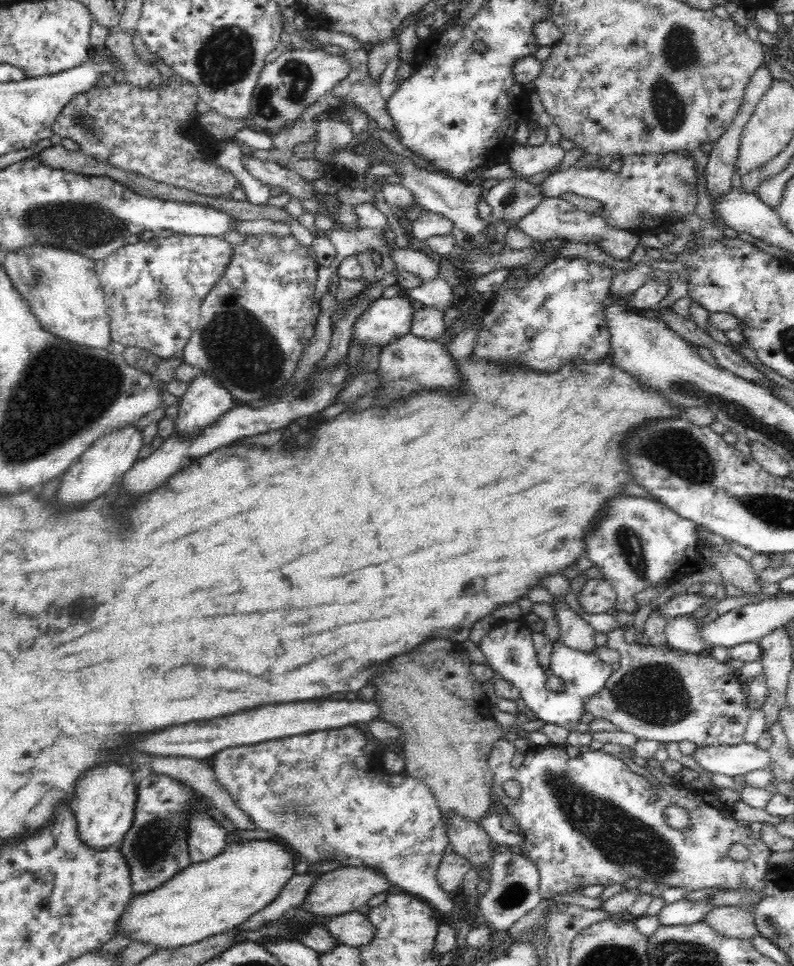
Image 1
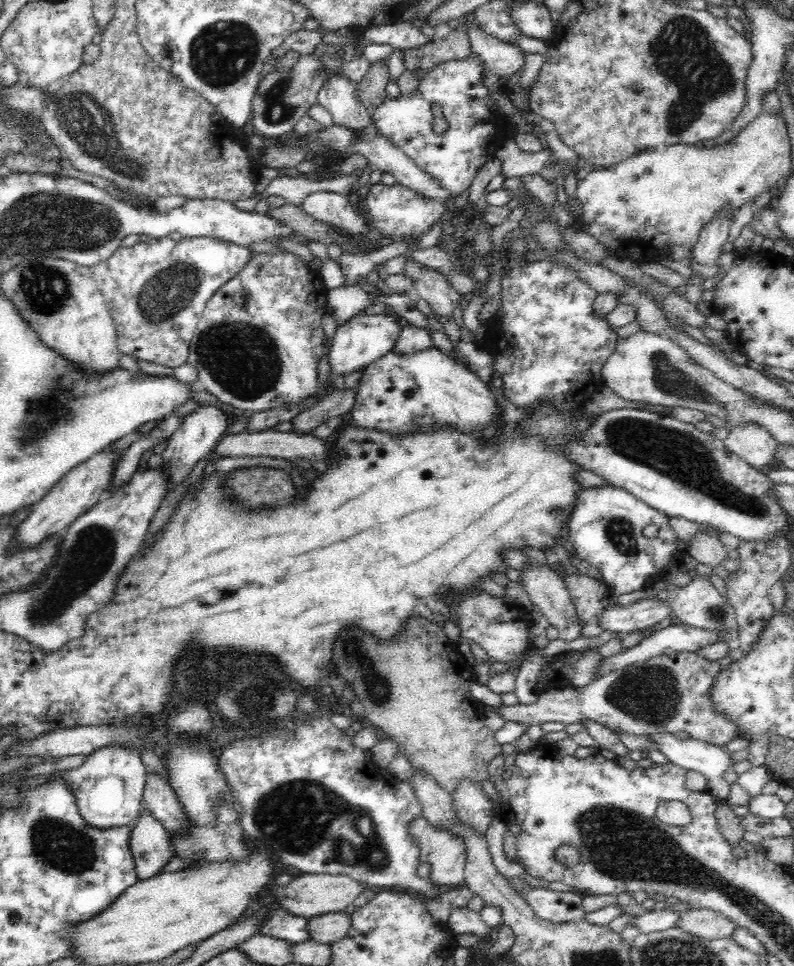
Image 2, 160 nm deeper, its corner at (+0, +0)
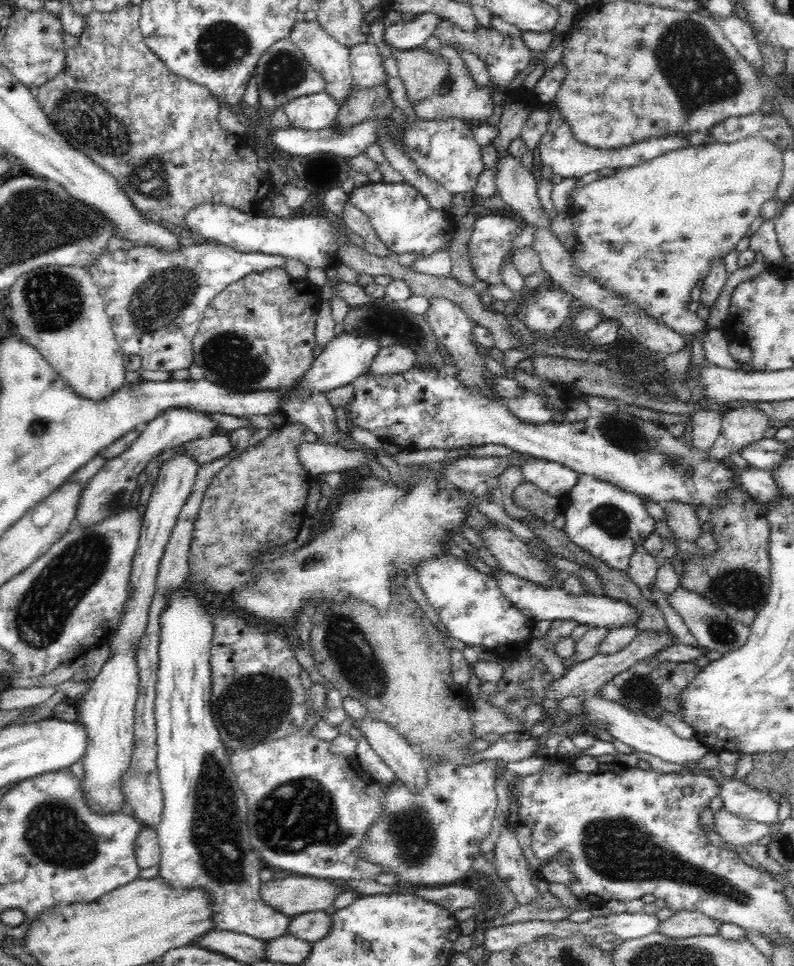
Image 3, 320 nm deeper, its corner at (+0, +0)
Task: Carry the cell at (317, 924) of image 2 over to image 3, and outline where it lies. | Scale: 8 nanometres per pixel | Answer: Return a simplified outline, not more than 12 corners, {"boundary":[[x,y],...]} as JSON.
{"boundary":[[324,911],[289,918],[287,935],[312,943],[328,934]]}

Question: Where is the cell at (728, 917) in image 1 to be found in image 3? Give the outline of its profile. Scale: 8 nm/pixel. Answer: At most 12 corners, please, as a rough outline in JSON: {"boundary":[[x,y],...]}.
{"boundary":[[681,911],[655,932],[674,939],[718,935],[718,923]]}

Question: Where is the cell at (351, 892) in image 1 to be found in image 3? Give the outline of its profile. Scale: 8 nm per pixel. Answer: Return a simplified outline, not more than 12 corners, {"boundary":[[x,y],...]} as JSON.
{"boundary":[[325,879],[262,882],[269,908],[292,918],[324,911],[341,892]]}

